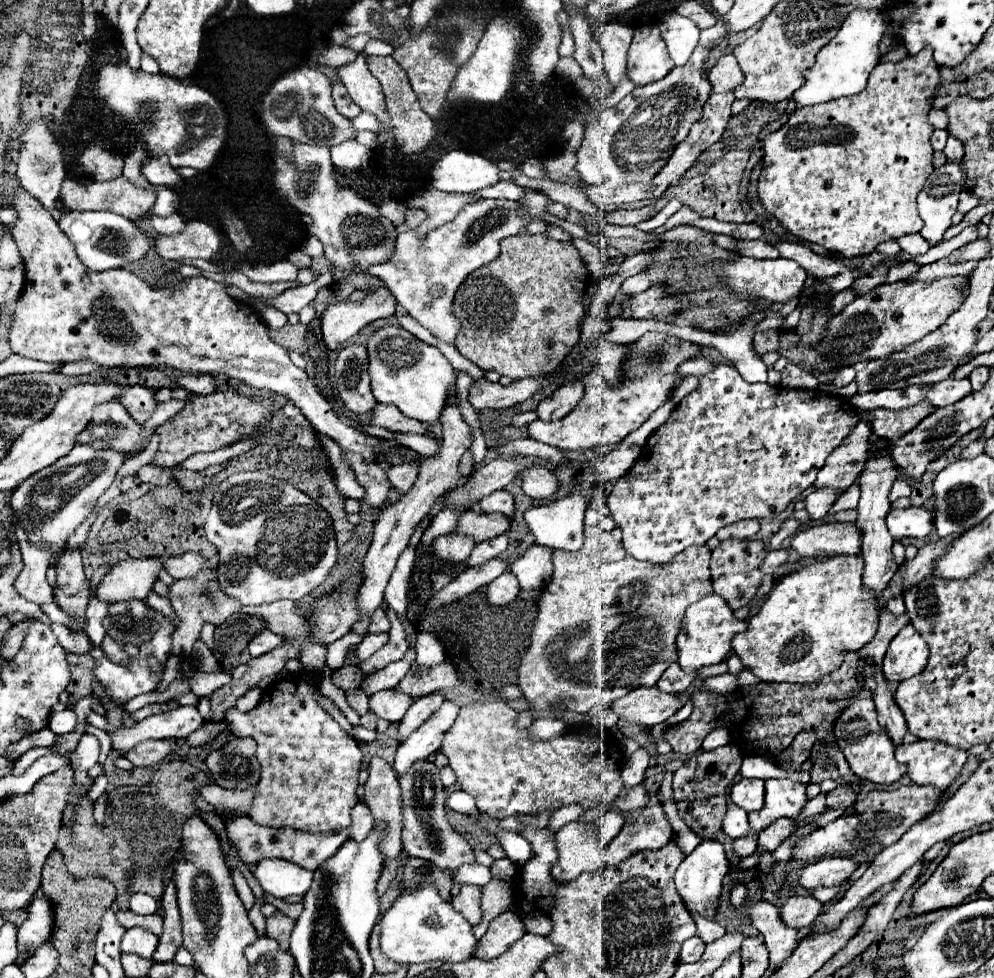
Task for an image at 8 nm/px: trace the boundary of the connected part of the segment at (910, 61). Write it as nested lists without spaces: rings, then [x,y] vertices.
[[[924,48],[916,56],[906,56],[900,62],[880,62],[872,70],[866,90],[856,94],[856,96],[836,98],[836,100],[830,100],[830,102],[824,102],[824,104],[804,106],[804,108],[796,110],[778,132],[772,132],[764,140],[766,152],[764,152],[764,160],[762,160],[764,168],[762,168],[760,184],[758,184],[758,196],[760,196],[760,202],[766,208],[766,212],[772,214],[780,224],[784,224],[794,236],[798,236],[798,238],[802,238],[806,242],[820,244],[828,252],[832,252],[834,256],[844,256],[844,258],[870,254],[870,252],[874,252],[874,248],[880,242],[898,240],[900,236],[920,232],[924,222],[922,222],[922,218],[918,214],[918,208],[916,208],[916,196],[920,194],[920,188],[924,186],[924,182],[928,180],[928,176],[934,170],[934,166],[932,166],[934,150],[930,146],[930,136],[934,132],[934,126],[928,122],[928,112],[934,108],[932,102],[934,102],[938,86],[940,86],[940,68],[938,68],[938,64],[932,58],[932,48]]]

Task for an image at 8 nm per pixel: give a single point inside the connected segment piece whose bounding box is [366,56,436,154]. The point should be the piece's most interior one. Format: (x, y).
(413, 128)

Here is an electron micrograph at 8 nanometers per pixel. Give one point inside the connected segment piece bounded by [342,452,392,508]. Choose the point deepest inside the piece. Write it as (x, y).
(372, 477)

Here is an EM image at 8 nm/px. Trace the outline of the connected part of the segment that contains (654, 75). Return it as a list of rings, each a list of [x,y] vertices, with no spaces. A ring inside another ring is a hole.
[[[644,26],[634,32],[628,50],[626,72],[636,86],[646,86],[664,78],[672,70],[672,58],[658,26]]]

